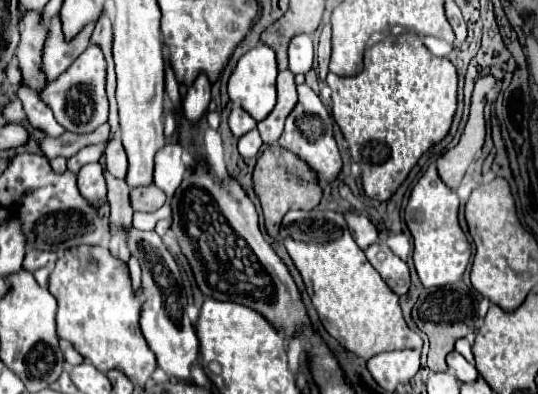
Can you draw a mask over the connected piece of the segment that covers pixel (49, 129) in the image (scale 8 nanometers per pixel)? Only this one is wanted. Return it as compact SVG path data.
M21 86L17 92L23 110L27 114L29 124L35 130L41 130L47 136L61 136L65 130L55 122L55 116L51 114L51 110L47 106L43 106L43 102L39 102L39 90L31 90L27 86Z

